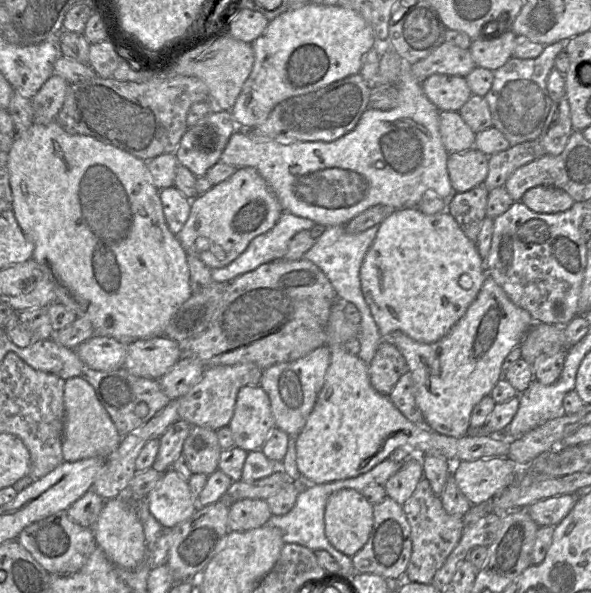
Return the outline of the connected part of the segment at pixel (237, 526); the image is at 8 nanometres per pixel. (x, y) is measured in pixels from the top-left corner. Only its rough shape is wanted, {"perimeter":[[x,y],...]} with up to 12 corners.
{"perimeter":[[243,499],[228,512],[229,531],[267,524],[272,516],[263,499]]}

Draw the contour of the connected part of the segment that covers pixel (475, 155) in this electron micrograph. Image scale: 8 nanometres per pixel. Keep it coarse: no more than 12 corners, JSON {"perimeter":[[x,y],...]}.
{"perimeter":[[475,147],[449,154],[452,188],[483,183],[488,157]]}

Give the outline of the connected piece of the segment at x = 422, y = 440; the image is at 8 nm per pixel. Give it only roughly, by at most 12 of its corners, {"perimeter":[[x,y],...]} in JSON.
{"perimeter":[[330,345],[296,436],[306,482],[357,477],[398,448],[452,463],[507,456],[513,440],[413,424]]}

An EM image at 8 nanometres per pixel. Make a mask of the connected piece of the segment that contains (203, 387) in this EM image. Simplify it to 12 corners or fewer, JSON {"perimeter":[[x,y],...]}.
{"perimeter":[[255,363],[206,368],[179,399],[192,426],[229,425],[239,390],[260,384]]}

